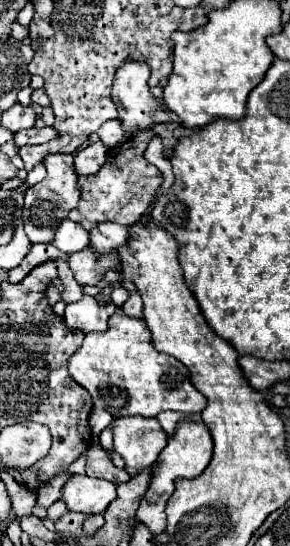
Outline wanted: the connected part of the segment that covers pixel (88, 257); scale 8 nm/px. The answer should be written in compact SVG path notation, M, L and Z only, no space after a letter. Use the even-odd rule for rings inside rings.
M90 247L74 253L68 257L68 267L76 275L76 281L80 285L98 285L102 281L104 271L112 269L116 263L120 263L118 257L100 257L90 251Z

